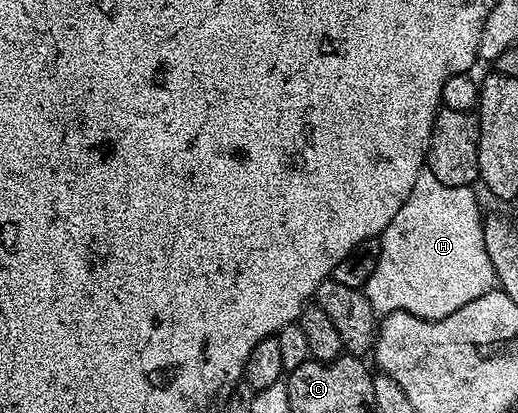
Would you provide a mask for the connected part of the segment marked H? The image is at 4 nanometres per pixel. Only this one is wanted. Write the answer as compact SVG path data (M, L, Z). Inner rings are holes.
M425 169L418 174L408 201L400 205L400 213L392 217L380 236L380 261L376 261L376 273L368 277L364 288L375 313L385 317L393 311L407 311L421 319L443 319L456 313L456 309L464 309L468 301L495 290L494 266L488 261L488 249L484 249L484 211L478 208L474 190L473 186L444 185Z

